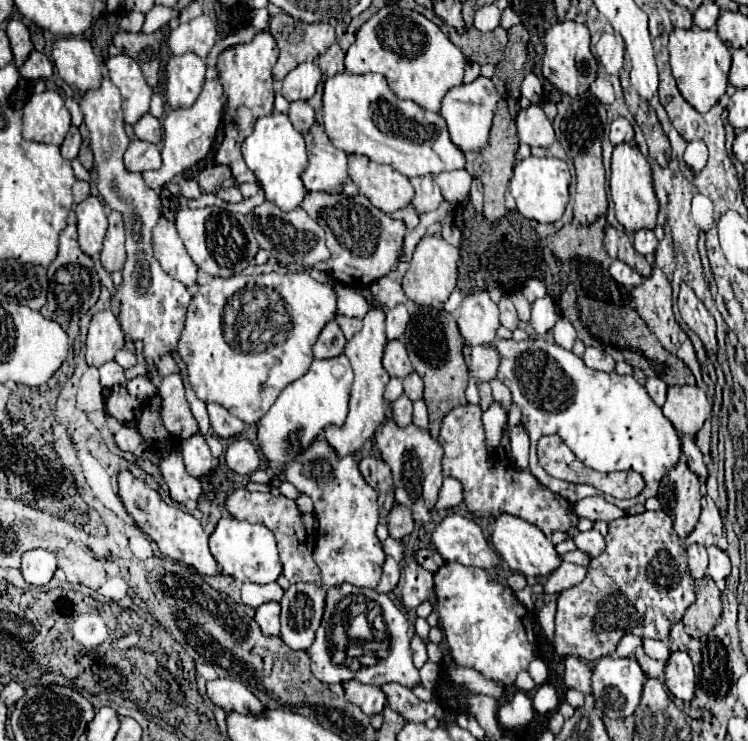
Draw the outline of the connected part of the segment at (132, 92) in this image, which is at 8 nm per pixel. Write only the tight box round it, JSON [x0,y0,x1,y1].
[105,54,153,124]

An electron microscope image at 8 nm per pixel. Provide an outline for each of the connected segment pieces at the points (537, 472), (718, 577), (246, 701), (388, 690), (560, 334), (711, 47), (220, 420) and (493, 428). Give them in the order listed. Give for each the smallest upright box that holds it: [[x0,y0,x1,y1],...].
[[529,458,599,504],[707,546,731,590],[207,680,265,714],[381,684,443,722],[553,318,577,350],[669,26,731,112],[207,404,243,438],[483,402,507,452]]

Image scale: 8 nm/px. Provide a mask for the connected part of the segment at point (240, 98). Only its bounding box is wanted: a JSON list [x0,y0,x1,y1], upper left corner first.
[215,30,279,184]

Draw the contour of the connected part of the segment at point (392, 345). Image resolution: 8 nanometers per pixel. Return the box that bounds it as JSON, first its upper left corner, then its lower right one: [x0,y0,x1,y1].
[383,340,413,380]

